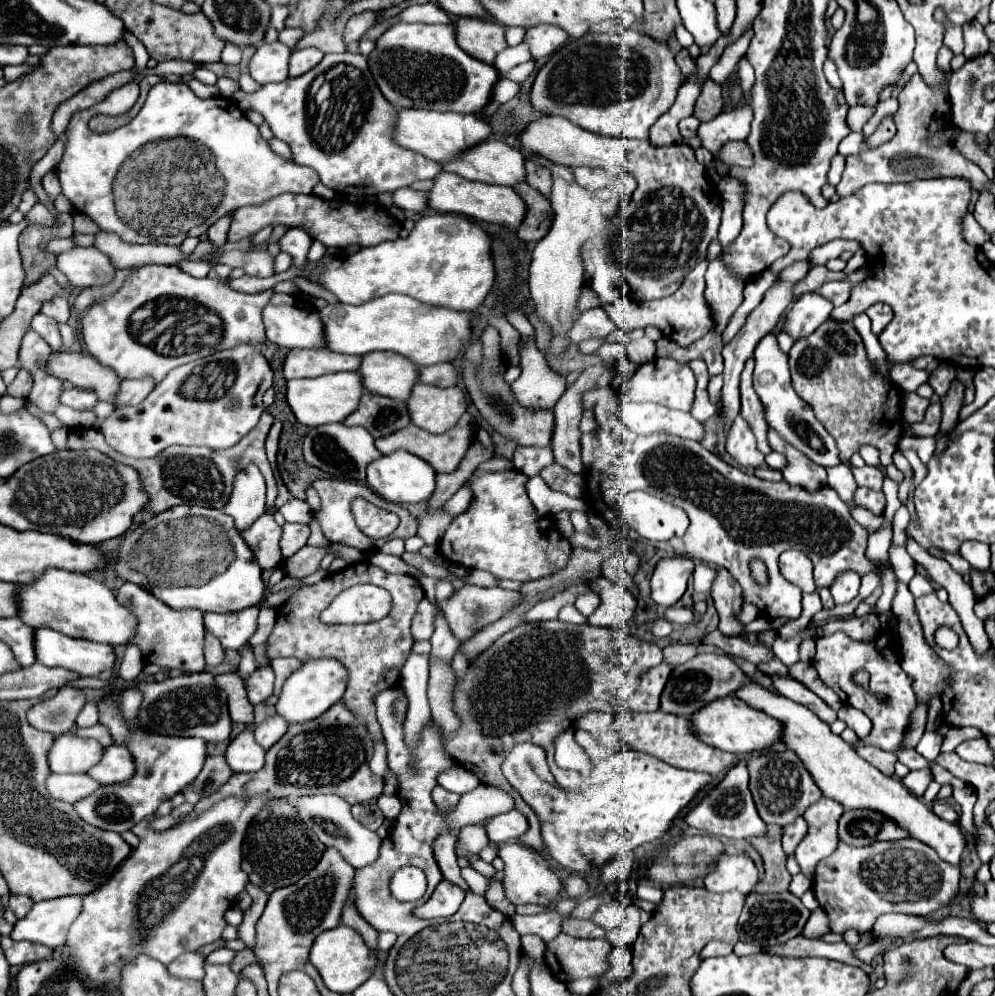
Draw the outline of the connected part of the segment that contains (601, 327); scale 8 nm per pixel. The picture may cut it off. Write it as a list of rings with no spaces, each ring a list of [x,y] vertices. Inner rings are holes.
[[[589,308],[585,312],[581,312],[575,330],[571,332],[571,342],[579,344],[583,340],[591,340],[591,338],[605,338],[611,330],[615,328],[615,324],[611,322],[611,318],[605,314],[603,308]]]

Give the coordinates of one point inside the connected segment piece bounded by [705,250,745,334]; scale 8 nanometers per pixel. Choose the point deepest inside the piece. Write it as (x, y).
(724, 293)

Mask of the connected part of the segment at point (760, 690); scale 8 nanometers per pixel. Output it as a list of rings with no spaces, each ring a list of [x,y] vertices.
[[[751,682],[737,690],[737,696],[745,700],[749,706],[763,710],[765,714],[773,714],[773,718],[781,720],[785,724],[783,730],[783,742],[787,748],[791,748],[807,766],[809,774],[813,776],[815,784],[821,788],[823,796],[839,802],[843,810],[875,810],[885,814],[885,818],[893,820],[897,826],[909,832],[911,838],[925,842],[931,846],[941,860],[949,864],[959,864],[961,854],[965,850],[965,834],[959,824],[945,822],[933,810],[929,810],[913,792],[909,792],[899,778],[885,776],[875,766],[871,766],[867,760],[863,760],[853,746],[849,746],[839,734],[833,734],[829,724],[819,720],[817,714],[813,714],[809,708],[791,702],[789,698],[769,692],[757,682]]]

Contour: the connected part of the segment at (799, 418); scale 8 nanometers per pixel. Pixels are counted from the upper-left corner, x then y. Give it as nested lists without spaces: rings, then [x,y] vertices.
[[[769,332],[765,338],[761,338],[761,342],[755,348],[753,358],[755,358],[753,384],[755,384],[755,392],[759,394],[759,398],[765,406],[767,424],[771,428],[775,428],[797,450],[801,450],[803,454],[809,454],[809,458],[813,462],[817,462],[819,466],[823,466],[823,468],[839,466],[841,458],[839,458],[837,442],[833,442],[829,432],[821,426],[821,422],[817,422],[813,410],[807,406],[807,402],[795,394],[795,390],[791,386],[791,376],[789,376],[787,354],[781,352],[781,348],[777,344],[777,336],[773,332]]]

